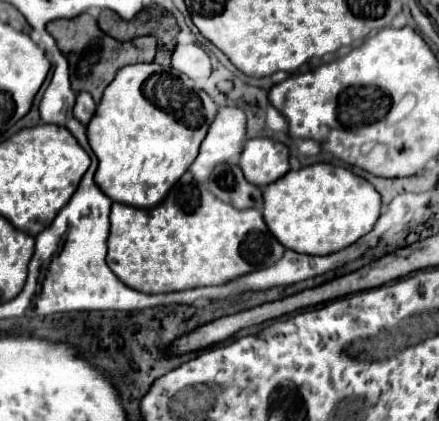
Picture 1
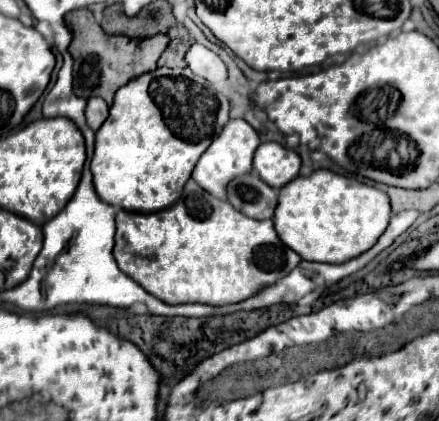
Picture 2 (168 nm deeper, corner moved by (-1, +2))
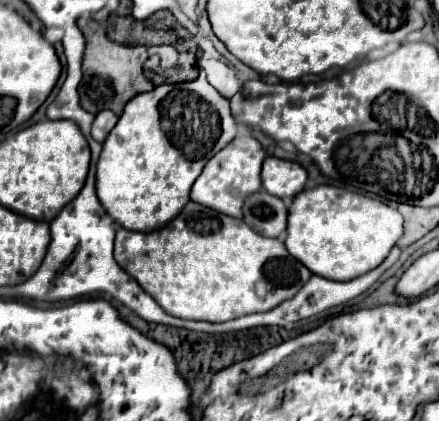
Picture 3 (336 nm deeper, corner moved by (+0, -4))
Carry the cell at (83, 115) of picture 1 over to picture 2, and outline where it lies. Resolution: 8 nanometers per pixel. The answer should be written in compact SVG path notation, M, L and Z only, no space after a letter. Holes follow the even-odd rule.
M90 97L88 103L86 103L86 121L88 121L88 127L92 131L98 131L100 125L106 121L108 117L108 105L104 99L100 97Z

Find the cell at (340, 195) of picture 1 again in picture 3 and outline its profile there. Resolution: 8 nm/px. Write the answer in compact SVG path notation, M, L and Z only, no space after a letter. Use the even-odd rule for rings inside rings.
M323 184L305 189L293 199L285 247L315 275L347 281L379 267L403 233L401 213L385 205L376 195L352 185Z

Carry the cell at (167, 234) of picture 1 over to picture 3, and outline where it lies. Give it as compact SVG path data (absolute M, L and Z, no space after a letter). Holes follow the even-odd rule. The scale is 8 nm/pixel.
M193 201L185 205L179 217L153 233L135 233L119 229L115 235L115 261L141 283L141 287L173 317L225 323L251 313L265 313L291 299L311 279L311 271L285 249L283 239L271 239L255 233L245 221L201 207Z

